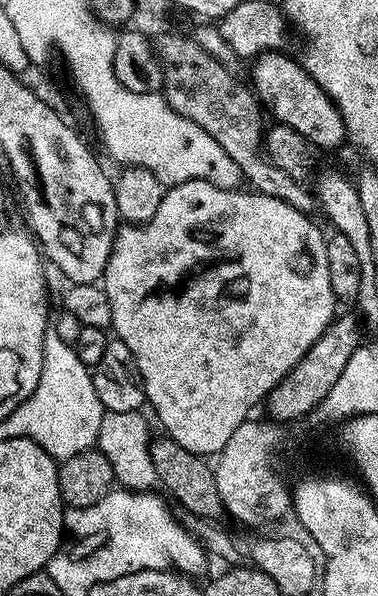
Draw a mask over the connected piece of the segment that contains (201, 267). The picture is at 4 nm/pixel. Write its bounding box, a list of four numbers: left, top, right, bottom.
[102,181,338,455]

